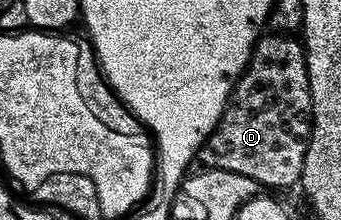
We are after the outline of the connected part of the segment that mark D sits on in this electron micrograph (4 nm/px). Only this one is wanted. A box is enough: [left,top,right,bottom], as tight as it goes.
[199,34,311,190]

